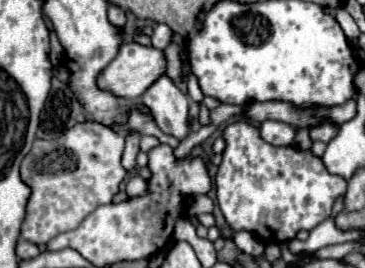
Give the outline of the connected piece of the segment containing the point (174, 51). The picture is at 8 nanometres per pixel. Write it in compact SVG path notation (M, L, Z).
M174 37L174 41L164 49L166 53L166 61L168 61L168 77L174 81L174 85L182 91L182 93L188 93L186 91L186 81L182 79L182 59L180 59L180 43L182 43L182 37Z

